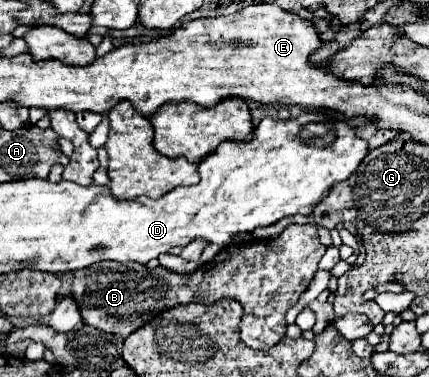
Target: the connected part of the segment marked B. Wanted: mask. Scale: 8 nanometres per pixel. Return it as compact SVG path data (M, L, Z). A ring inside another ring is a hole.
M289 225L279 237L267 239L267 241L255 241L251 245L229 245L225 247L217 257L215 263L205 263L191 275L179 275L165 267L147 269L139 263L127 263L125 267L119 267L119 263L97 263L89 269L81 269L73 273L73 297L81 309L81 315L87 325L97 327L101 331L127 337L133 331L137 331L141 325L149 323L157 313L163 309L169 309L177 303L191 303L191 301L203 301L207 305L213 305L219 299L233 299L243 305L243 319L241 319L241 339L253 347L253 349L269 349L273 347L287 329L285 313L289 307L293 307L299 299L299 295L307 289L313 275L317 273L317 263L323 257L325 247L319 243L317 227L315 225Z

